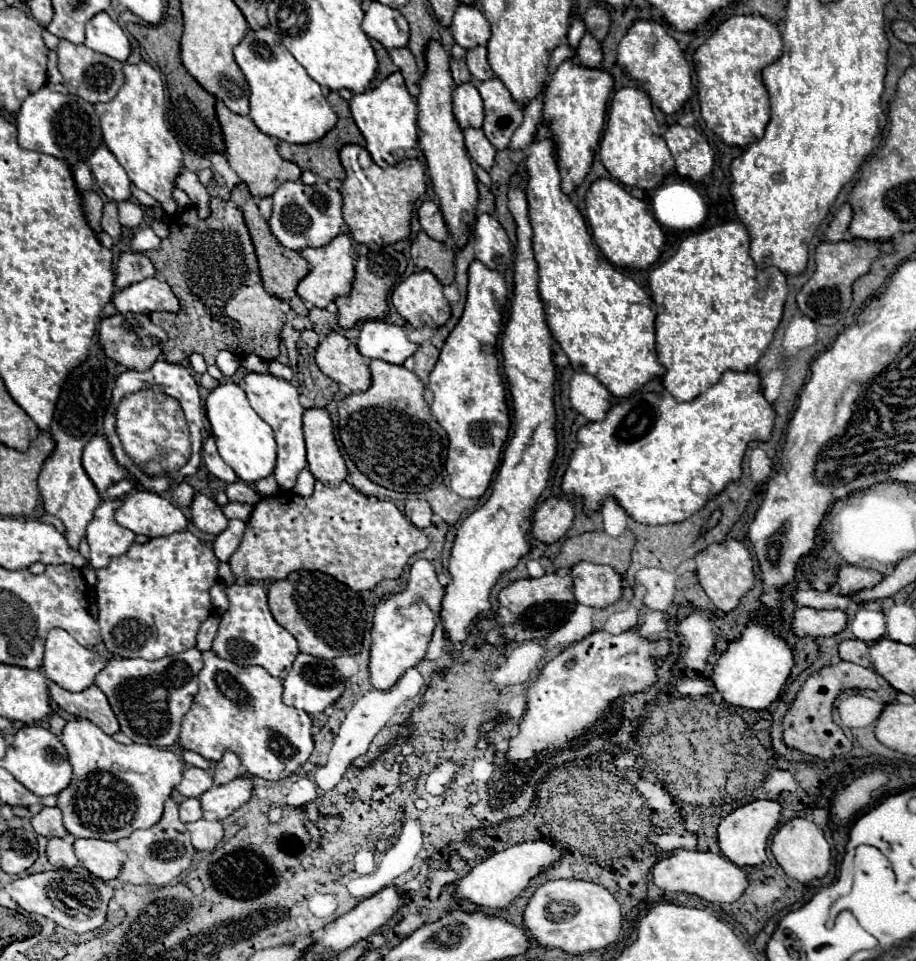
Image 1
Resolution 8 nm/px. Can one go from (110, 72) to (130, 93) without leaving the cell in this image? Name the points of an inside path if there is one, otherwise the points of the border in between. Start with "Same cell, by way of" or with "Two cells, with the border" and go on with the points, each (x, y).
Two cells, with the border (95, 106), (98, 103), (109, 103), (112, 101), (118, 94), (118, 91), (120, 91), (121, 86), (124, 85), (123, 62)

